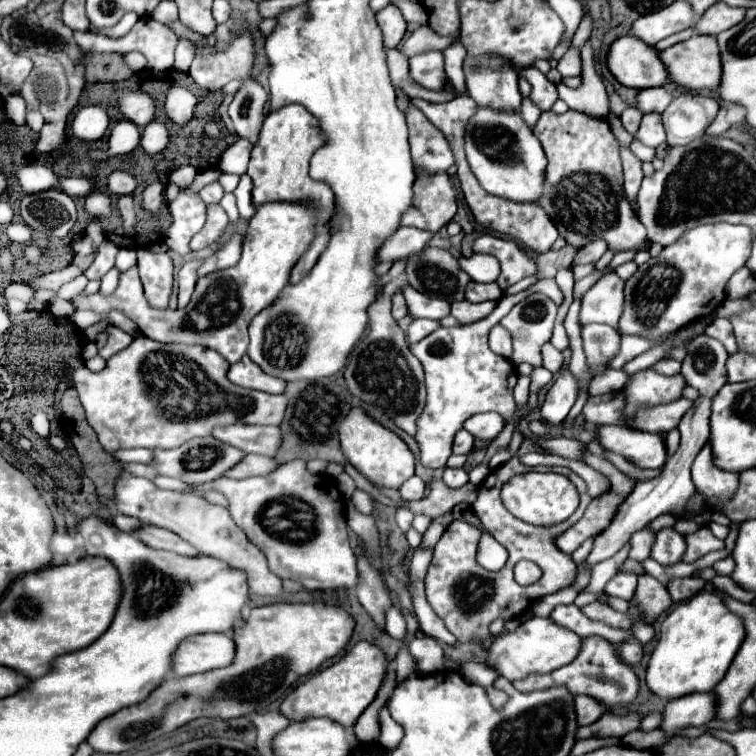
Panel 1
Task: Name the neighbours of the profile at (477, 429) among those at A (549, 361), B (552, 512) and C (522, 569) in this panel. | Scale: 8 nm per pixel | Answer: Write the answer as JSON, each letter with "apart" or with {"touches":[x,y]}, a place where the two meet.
{"A":"apart","B":"apart","C":"apart"}

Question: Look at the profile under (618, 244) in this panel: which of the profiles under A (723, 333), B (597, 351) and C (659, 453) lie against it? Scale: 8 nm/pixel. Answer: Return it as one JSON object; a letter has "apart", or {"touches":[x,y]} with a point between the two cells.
{"A":"apart","B":"apart","C":"apart"}

